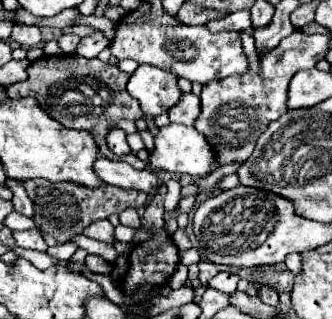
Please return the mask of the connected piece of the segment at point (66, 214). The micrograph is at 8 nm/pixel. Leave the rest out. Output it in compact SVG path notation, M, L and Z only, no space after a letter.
M27 179L21 181L21 185L25 187L29 199L35 203L35 223L49 235L53 235L57 239L57 243L69 243L71 237L79 235L83 231L83 227L91 225L93 221L99 219L107 219L111 215L119 215L121 211L133 207L139 209L147 203L147 193L143 191L135 191L135 189L121 189L121 187L113 187L113 185L99 185L95 189L85 187L85 185L77 185L77 183L51 183L51 181L43 181L43 179Z

